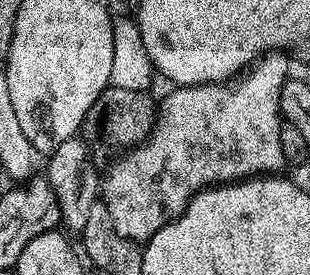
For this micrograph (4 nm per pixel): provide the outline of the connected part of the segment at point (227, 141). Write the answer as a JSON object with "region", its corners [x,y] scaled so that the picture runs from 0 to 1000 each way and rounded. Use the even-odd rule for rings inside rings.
{"region":[[[884,185],[865,200],[842,204],[813,244],[800,247],[774,280],[755,284],[748,295],[723,302],[655,302],[645,316],[571,316],[535,353],[516,364],[513,400],[506,407],[506,451],[494,462],[494,476],[471,498],[461,516],[442,524],[439,535],[413,538],[387,571],[352,607],[352,625],[335,625],[332,647],[319,665],[319,724],[339,742],[345,775],[358,789],[365,825],[384,844],[397,865],[423,869],[445,891],[477,884],[481,865],[500,847],[513,847],[513,833],[526,833],[526,818],[539,818],[552,804],[565,804],[603,760],[603,745],[616,735],[642,698],[661,691],[665,680],[694,680],[716,665],[771,665],[784,651],[813,651],[819,644],[881,644],[897,629],[923,618],[926,596],[913,571],[913,538],[900,531],[900,484],[913,458],[906,425],[906,327],[926,298],[932,258],[935,204],[916,185]]]}

